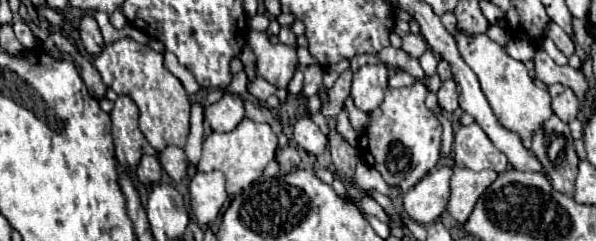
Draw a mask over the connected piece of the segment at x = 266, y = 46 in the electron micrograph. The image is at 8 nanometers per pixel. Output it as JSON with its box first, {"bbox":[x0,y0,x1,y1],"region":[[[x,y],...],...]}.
{"bbox":[248,30,298,88],"region":[[[256,30],[250,32],[248,45],[258,58],[258,76],[276,88],[286,88],[298,66],[296,50],[292,46],[272,44],[266,32]]]}

